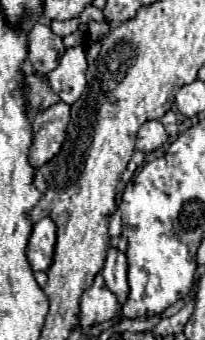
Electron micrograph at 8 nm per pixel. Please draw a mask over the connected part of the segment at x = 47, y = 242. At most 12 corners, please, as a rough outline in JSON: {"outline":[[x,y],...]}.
{"outline":[[47,216],[33,224],[27,260],[33,272],[53,262],[55,222]]}

